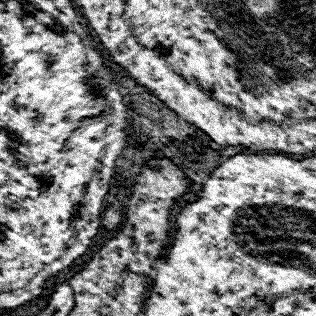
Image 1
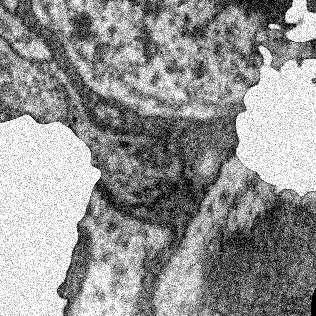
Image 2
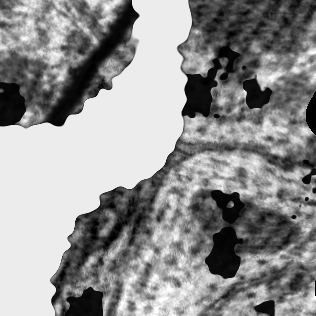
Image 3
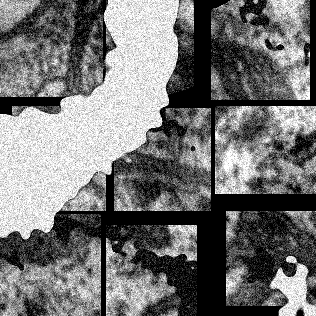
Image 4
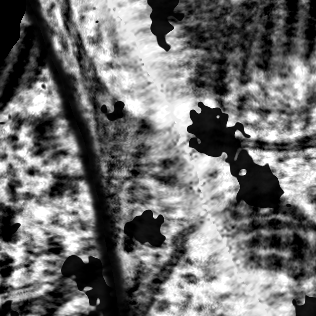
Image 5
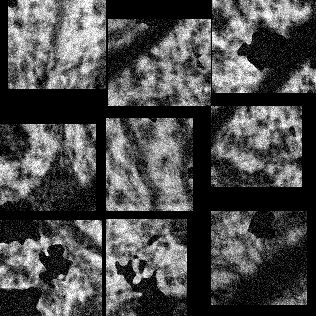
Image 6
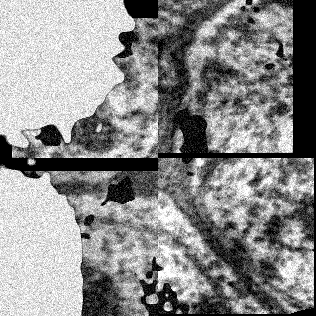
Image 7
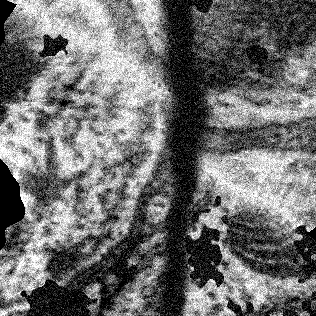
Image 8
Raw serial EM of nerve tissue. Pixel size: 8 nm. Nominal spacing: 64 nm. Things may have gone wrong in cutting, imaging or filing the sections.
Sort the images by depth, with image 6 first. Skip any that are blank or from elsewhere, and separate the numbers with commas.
6, 7, 3, 4, 1, 5, 2, 8

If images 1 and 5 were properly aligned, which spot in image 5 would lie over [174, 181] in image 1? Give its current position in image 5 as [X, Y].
[165, 209]

